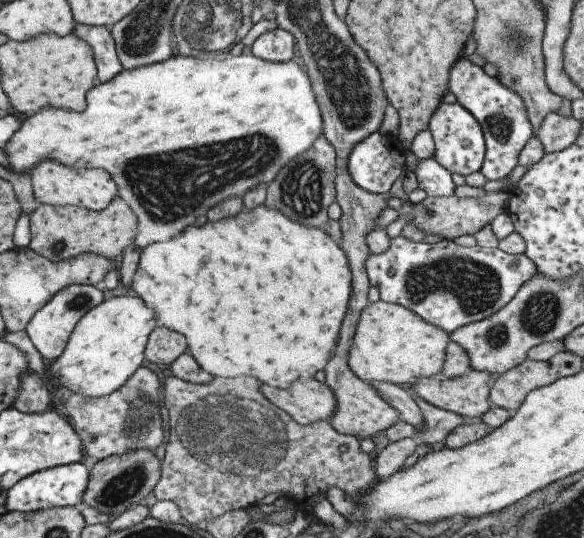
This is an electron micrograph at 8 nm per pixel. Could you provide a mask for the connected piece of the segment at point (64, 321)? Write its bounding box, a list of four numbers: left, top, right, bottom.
[24,285,102,363]

